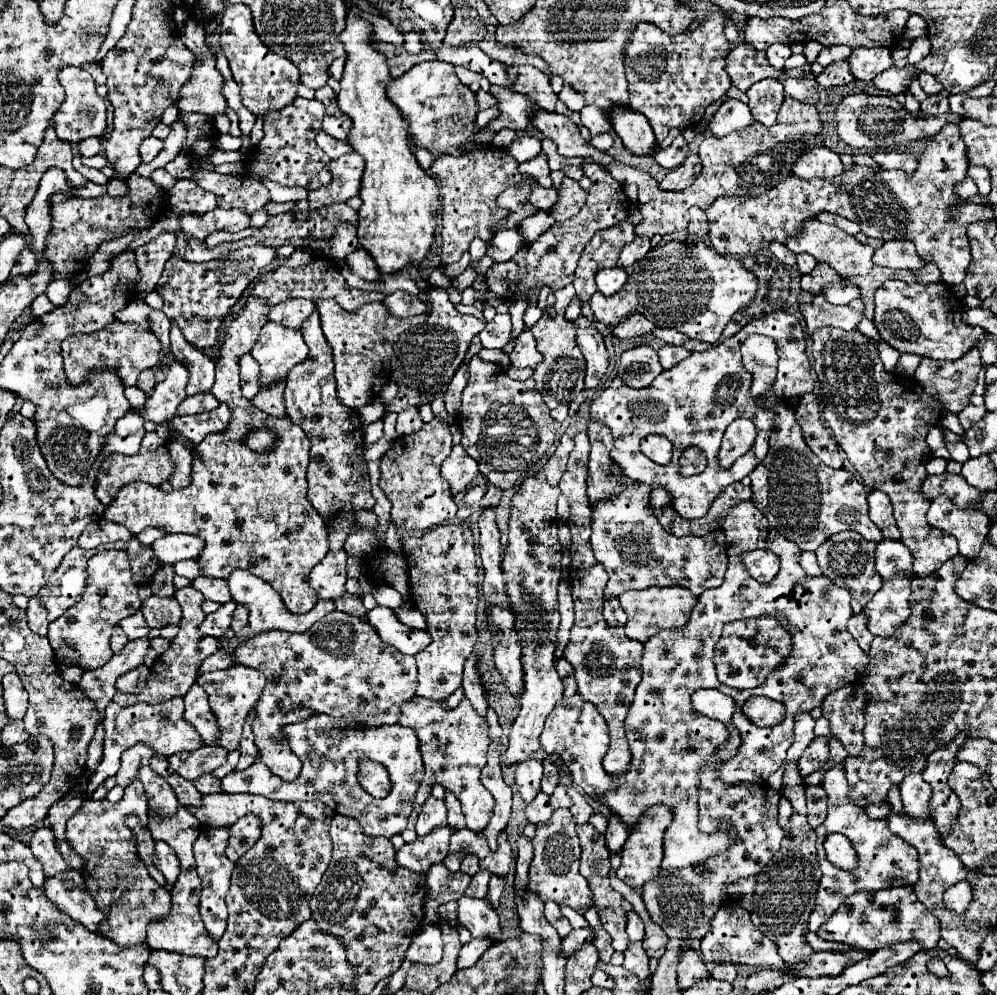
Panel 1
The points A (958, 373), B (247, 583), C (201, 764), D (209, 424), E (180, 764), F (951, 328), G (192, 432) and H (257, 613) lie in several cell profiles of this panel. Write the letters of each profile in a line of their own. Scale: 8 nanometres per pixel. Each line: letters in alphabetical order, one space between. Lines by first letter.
A
B H
C E
D G
F

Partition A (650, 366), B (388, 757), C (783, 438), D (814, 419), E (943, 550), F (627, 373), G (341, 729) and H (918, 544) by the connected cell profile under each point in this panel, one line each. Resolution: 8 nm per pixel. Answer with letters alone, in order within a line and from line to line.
A F
B G
C
D
E H

